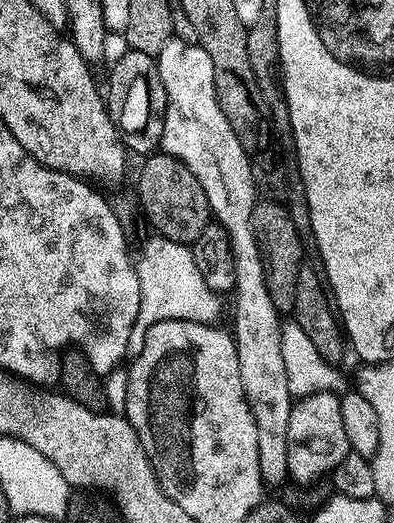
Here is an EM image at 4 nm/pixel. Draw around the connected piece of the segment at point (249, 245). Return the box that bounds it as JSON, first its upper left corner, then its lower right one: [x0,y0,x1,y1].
[156,37,294,484]

